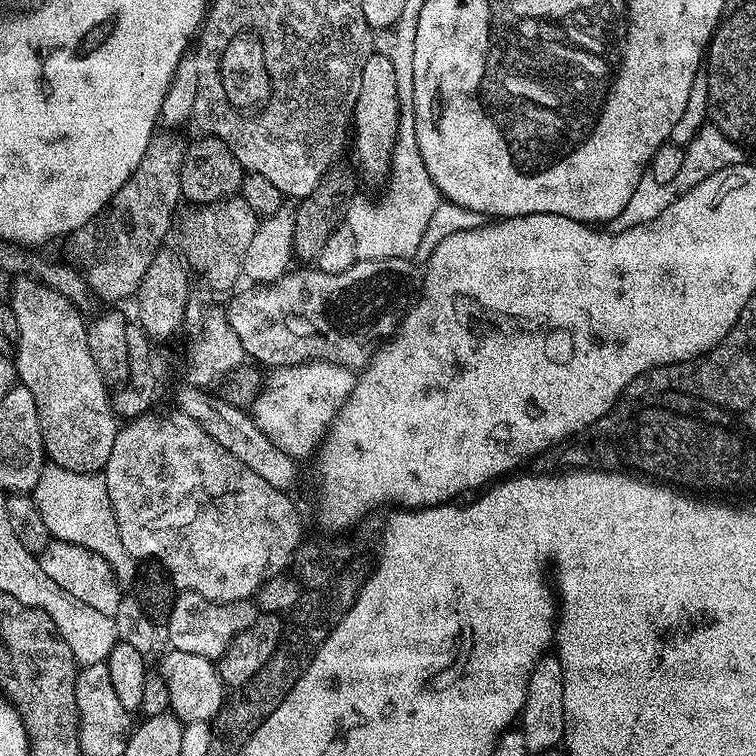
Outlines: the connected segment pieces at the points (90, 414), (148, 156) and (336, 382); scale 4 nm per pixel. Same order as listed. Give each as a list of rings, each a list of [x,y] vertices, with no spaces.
[[[20,274],[15,277],[12,284],[12,297],[10,303],[14,310],[14,318],[18,318],[18,342],[14,353],[14,367],[19,383],[30,394],[34,394],[34,406],[38,406],[38,418],[42,430],[42,442],[47,459],[53,465],[69,468],[71,471],[99,473],[105,462],[110,458],[110,449],[114,447],[114,438],[118,431],[118,417],[112,411],[109,385],[105,384],[102,374],[98,374],[98,366],[94,366],[94,358],[90,354],[90,342],[88,341],[88,326],[85,317],[80,317],[80,312],[73,301],[68,300],[60,292],[55,292],[48,284],[41,282],[35,275]]]
[[[163,130],[153,134],[142,162],[138,162],[134,174],[130,174],[122,190],[114,194],[111,205],[63,241],[67,263],[88,284],[89,293],[105,300],[108,303],[105,305],[116,306],[127,296],[128,299],[135,297],[140,283],[144,281],[146,266],[150,266],[150,258],[165,241],[163,238],[168,227],[173,227],[178,212],[176,203],[182,200],[180,171],[185,147],[185,141],[167,136]]]
[[[313,358],[301,364],[285,364],[271,369],[269,376],[265,375],[262,380],[260,393],[256,395],[250,409],[250,415],[256,421],[257,426],[288,456],[301,458],[311,457],[317,451],[320,441],[329,425],[332,424],[336,411],[344,404],[346,398],[352,392],[356,384],[357,373],[344,364],[336,364],[330,360]]]

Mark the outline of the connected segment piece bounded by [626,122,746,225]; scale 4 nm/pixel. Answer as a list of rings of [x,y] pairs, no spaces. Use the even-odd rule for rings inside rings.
[[[705,123],[697,136],[686,145],[682,170],[673,180],[665,184],[659,184],[650,178],[638,182],[638,190],[634,190],[632,205],[626,213],[627,223],[629,225],[645,224],[654,218],[658,218],[658,214],[662,214],[662,210],[666,210],[666,206],[675,202],[677,196],[693,188],[698,182],[710,178],[710,174],[718,174],[718,170],[729,168],[731,164],[745,163],[746,156],[744,156],[744,152],[745,149],[741,145],[728,140],[726,134],[722,134],[722,130],[718,130],[715,124]]]

